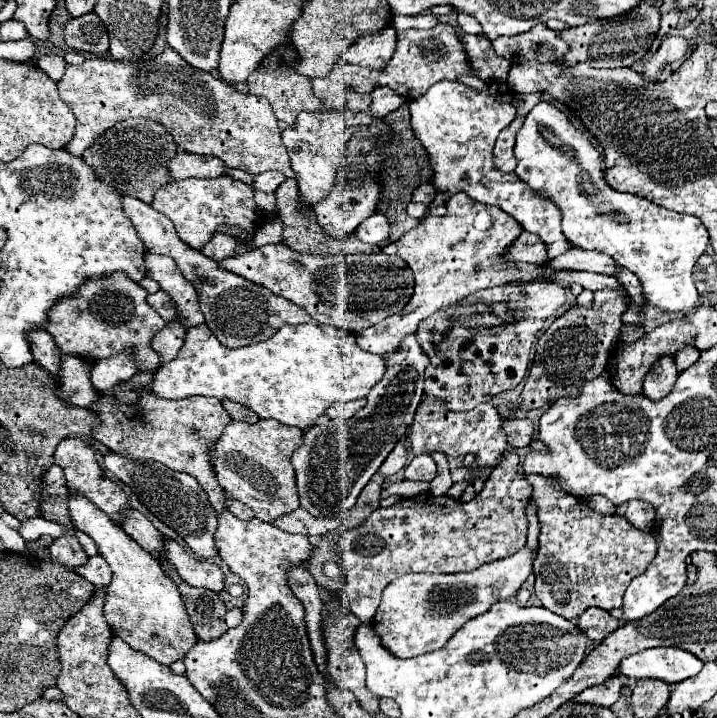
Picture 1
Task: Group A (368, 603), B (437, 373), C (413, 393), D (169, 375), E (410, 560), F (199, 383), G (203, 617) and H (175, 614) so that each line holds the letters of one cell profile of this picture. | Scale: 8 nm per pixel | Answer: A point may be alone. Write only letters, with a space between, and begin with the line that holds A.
A E
B
C
D F
G
H

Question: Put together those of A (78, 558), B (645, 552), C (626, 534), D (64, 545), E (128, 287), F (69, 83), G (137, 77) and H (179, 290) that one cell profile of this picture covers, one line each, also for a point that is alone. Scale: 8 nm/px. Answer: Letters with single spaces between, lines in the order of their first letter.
A D
B C
E
F G
H

